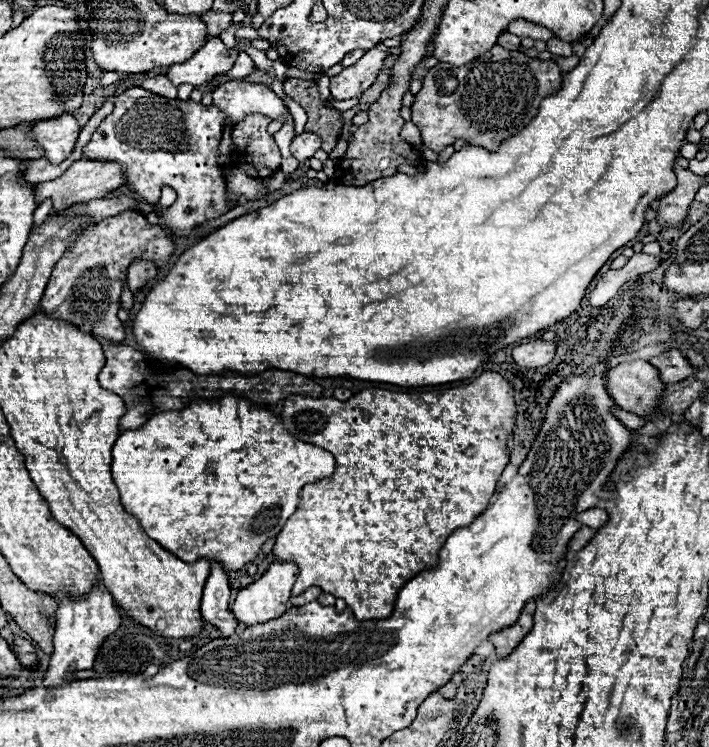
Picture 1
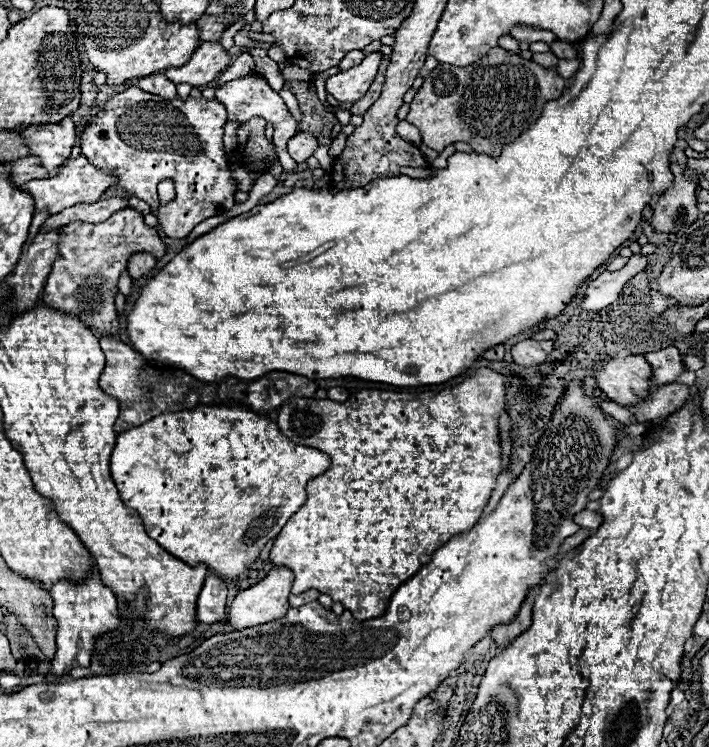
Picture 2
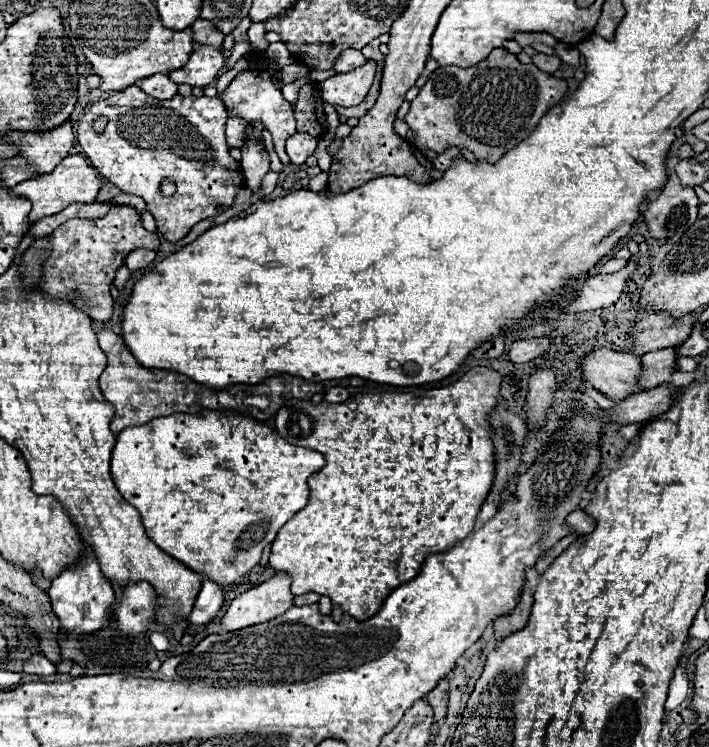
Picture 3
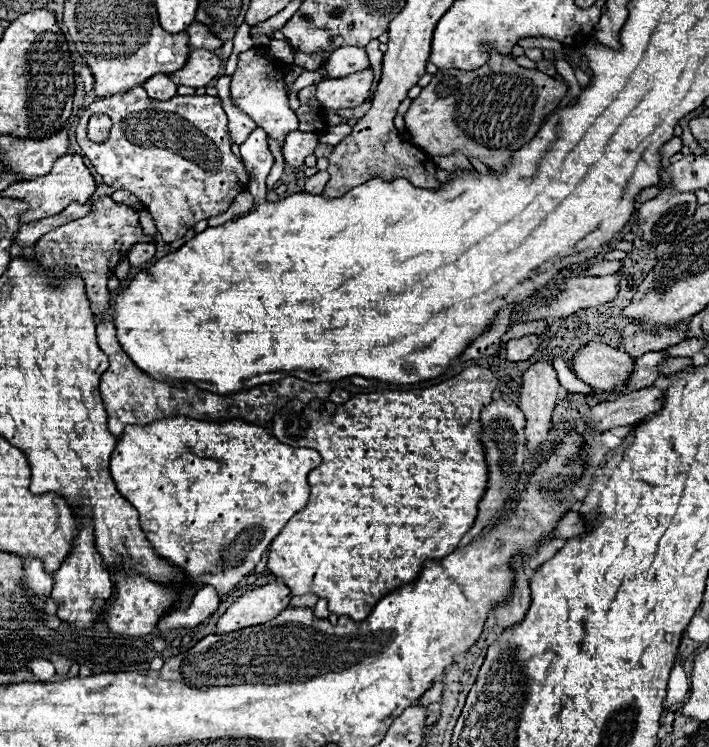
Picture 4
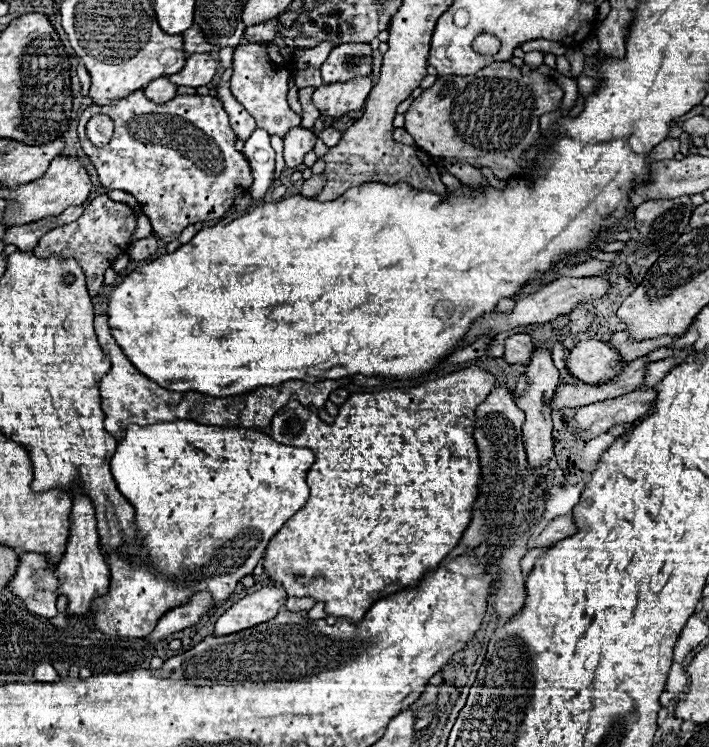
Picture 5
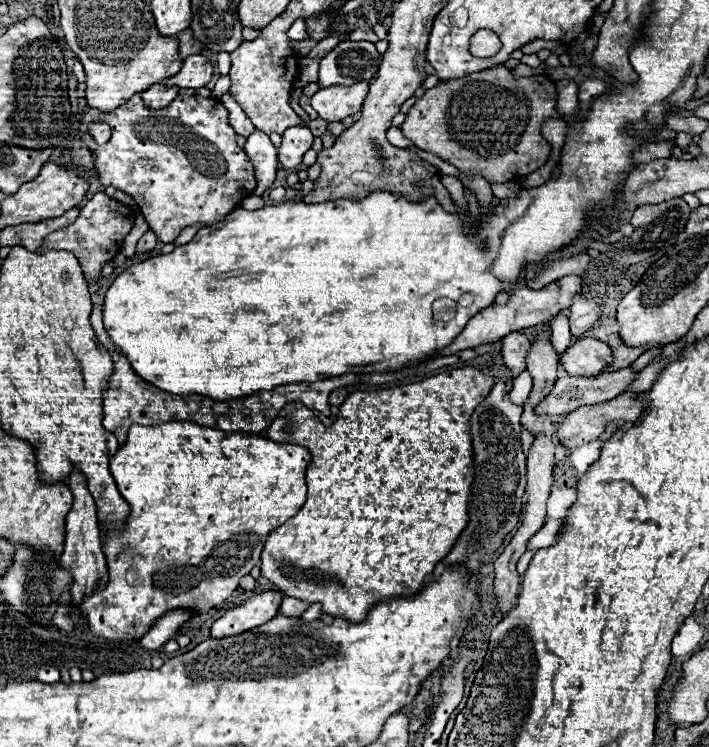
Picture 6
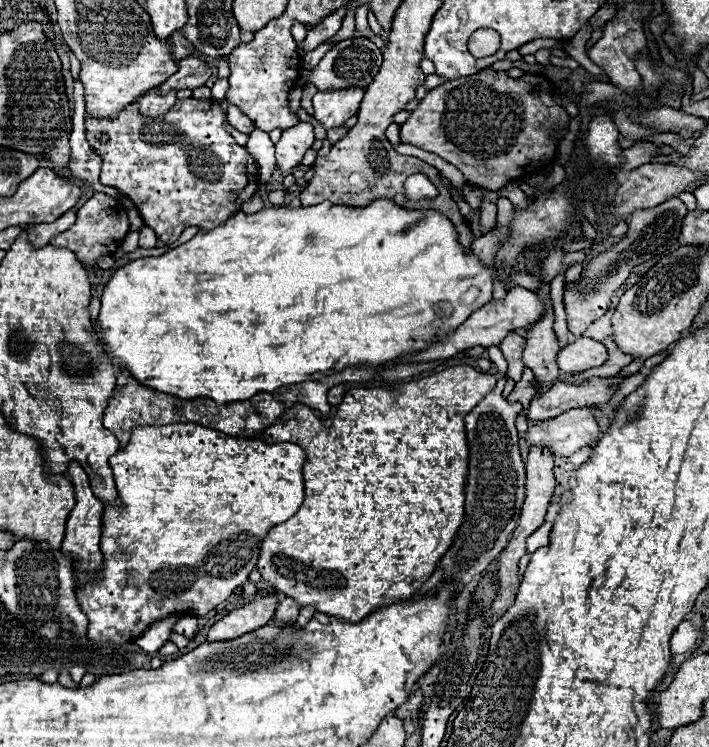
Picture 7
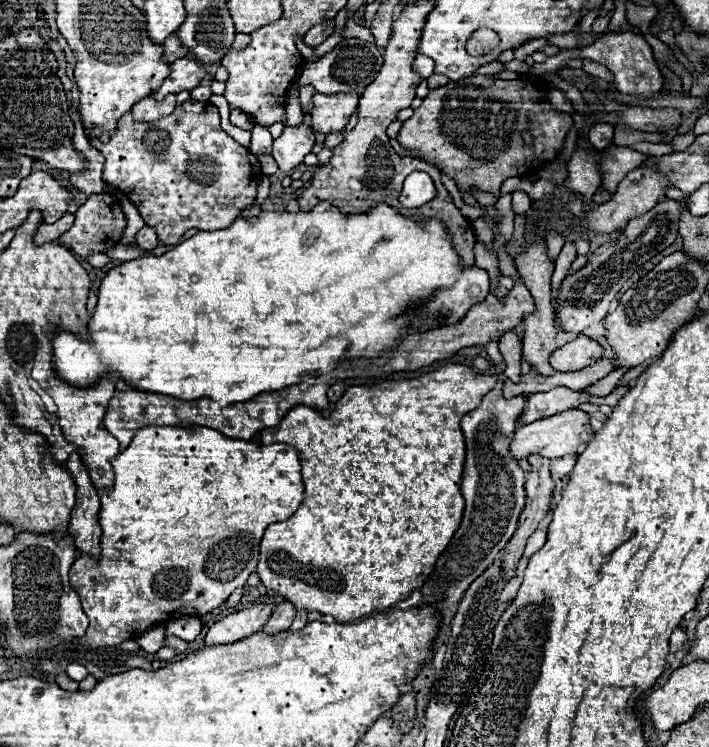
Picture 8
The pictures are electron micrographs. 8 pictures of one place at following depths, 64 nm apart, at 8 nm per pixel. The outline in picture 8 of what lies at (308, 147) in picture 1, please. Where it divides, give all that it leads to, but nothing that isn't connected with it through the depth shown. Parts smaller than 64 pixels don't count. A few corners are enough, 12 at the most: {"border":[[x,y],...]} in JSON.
{"border":[[310,116],[286,126],[272,144],[282,172],[290,172],[314,146]]}

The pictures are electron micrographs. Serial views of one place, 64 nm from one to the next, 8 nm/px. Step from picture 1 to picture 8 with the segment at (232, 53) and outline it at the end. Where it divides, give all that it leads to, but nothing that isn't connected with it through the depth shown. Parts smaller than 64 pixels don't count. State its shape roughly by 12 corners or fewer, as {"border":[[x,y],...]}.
{"border":[[194,58],[172,62],[156,98],[196,88],[206,66]]}

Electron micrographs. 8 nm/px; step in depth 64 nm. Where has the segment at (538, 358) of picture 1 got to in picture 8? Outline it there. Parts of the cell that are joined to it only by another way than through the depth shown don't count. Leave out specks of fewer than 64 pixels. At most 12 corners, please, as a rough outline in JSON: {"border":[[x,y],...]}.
{"border":[[506,332],[498,348],[506,360],[504,376],[520,380],[522,342]]}

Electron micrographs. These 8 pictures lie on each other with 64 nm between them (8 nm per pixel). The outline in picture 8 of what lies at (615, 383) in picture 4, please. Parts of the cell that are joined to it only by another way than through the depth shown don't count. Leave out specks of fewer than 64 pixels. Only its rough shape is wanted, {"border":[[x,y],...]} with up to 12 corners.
{"border":[[586,336],[558,348],[550,364],[576,372],[602,360],[604,350]]}

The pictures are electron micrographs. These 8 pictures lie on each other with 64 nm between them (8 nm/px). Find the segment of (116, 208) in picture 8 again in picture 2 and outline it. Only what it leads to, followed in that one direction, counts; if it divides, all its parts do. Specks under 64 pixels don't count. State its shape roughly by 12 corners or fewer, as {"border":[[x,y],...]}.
{"border":[[124,208],[70,222],[42,302],[104,336],[128,260],[166,254],[160,230]]}

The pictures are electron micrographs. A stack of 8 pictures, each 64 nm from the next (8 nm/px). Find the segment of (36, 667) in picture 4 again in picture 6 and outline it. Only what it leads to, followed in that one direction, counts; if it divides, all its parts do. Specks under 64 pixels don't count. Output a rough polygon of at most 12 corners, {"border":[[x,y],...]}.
{"border":[[44,666],[36,679],[44,683],[60,681],[60,672]]}

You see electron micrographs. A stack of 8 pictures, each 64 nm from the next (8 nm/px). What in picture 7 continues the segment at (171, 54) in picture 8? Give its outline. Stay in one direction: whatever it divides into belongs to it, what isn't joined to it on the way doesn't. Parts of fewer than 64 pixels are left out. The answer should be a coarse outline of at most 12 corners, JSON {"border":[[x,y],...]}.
{"border":[[182,32],[170,36],[174,58],[182,60],[196,52]]}

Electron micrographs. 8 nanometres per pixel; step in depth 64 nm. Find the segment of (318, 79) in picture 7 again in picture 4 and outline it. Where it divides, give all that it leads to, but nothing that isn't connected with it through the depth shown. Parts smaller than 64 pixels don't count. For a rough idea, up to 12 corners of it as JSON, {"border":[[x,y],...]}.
{"border":[[342,46],[328,58],[328,78],[368,68],[364,48]]}

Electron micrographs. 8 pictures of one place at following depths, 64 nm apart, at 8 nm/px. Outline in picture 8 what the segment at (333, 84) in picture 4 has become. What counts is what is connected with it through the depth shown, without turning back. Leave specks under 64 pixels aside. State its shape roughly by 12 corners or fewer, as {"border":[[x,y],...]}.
{"border":[[358,92],[316,93],[311,127],[342,130]]}

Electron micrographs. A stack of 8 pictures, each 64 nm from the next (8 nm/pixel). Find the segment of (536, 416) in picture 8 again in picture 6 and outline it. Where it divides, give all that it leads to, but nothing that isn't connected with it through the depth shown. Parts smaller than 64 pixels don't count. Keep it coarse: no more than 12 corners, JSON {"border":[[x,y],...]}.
{"border":[[632,366],[596,378],[560,374],[536,406],[562,416],[580,404],[598,404],[626,392]]}

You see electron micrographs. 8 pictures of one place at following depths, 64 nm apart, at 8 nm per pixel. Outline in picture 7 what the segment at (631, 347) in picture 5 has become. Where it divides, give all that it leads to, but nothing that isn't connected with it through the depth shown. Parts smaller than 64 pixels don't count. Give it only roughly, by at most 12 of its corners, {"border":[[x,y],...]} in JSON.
{"border":[[612,336],[604,340],[610,360],[600,368],[576,374],[574,380],[590,376],[614,376],[634,360],[618,348]]}

